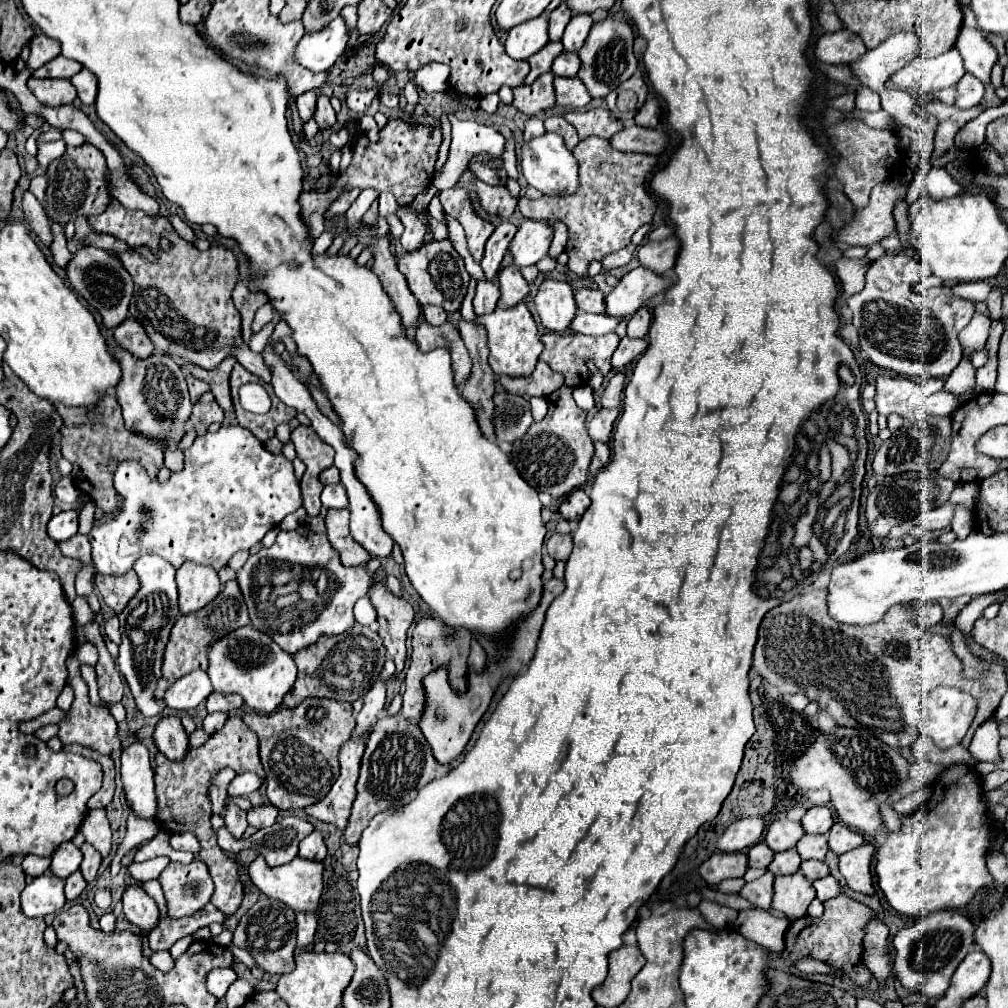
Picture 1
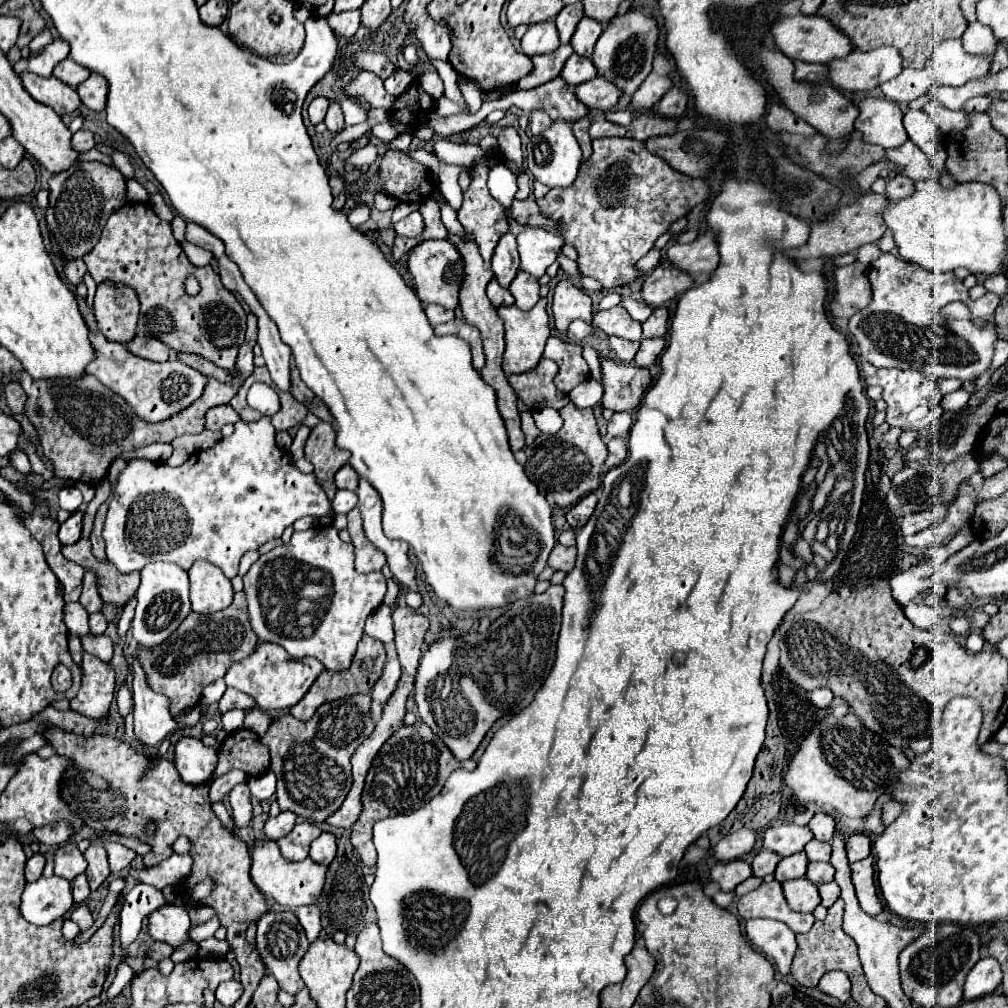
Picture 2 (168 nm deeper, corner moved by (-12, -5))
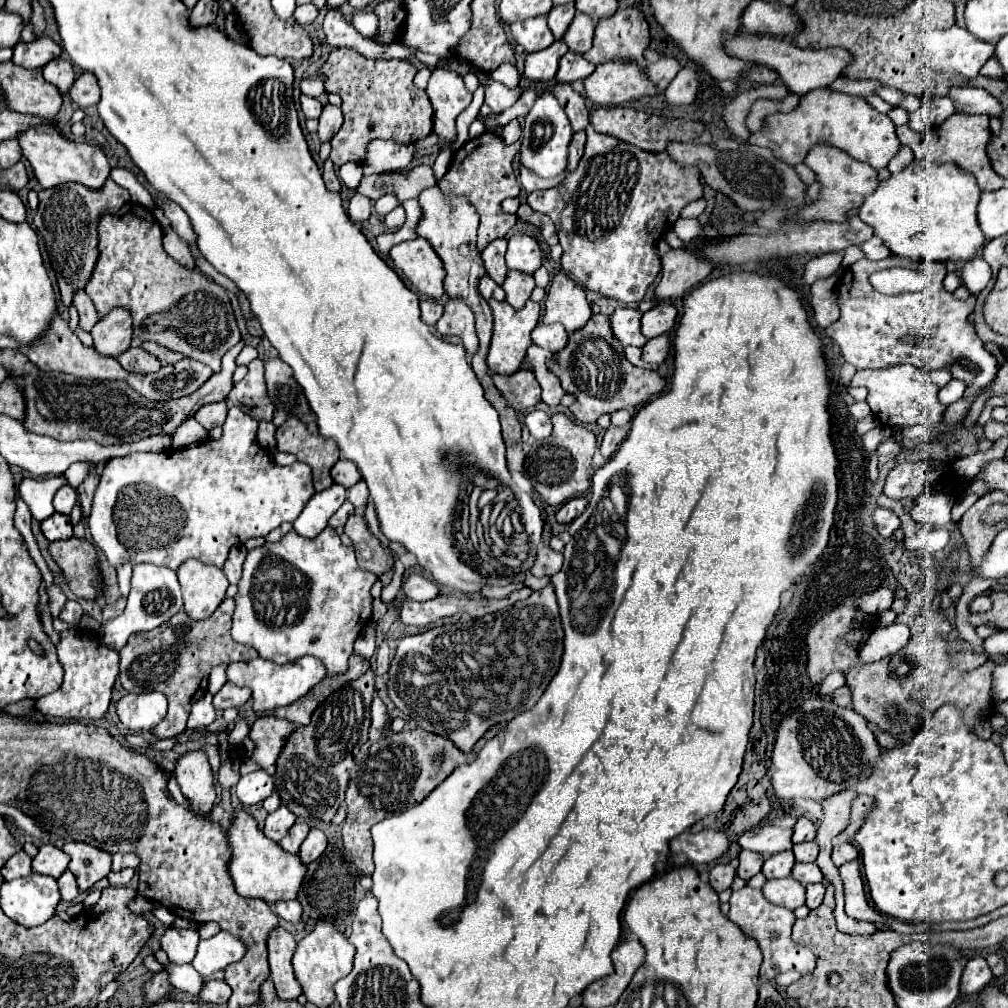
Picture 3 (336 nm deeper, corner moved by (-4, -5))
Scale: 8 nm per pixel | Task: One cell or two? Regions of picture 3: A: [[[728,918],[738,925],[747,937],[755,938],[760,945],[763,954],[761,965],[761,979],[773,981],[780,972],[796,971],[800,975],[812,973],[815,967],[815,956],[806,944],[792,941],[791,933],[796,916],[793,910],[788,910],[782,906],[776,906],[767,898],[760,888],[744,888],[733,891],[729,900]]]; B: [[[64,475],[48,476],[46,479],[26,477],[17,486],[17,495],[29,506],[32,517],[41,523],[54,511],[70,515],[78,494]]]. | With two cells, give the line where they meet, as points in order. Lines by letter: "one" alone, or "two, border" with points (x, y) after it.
A: one
B: two, border (66, 484), (62, 485), (52, 498), (55, 510)

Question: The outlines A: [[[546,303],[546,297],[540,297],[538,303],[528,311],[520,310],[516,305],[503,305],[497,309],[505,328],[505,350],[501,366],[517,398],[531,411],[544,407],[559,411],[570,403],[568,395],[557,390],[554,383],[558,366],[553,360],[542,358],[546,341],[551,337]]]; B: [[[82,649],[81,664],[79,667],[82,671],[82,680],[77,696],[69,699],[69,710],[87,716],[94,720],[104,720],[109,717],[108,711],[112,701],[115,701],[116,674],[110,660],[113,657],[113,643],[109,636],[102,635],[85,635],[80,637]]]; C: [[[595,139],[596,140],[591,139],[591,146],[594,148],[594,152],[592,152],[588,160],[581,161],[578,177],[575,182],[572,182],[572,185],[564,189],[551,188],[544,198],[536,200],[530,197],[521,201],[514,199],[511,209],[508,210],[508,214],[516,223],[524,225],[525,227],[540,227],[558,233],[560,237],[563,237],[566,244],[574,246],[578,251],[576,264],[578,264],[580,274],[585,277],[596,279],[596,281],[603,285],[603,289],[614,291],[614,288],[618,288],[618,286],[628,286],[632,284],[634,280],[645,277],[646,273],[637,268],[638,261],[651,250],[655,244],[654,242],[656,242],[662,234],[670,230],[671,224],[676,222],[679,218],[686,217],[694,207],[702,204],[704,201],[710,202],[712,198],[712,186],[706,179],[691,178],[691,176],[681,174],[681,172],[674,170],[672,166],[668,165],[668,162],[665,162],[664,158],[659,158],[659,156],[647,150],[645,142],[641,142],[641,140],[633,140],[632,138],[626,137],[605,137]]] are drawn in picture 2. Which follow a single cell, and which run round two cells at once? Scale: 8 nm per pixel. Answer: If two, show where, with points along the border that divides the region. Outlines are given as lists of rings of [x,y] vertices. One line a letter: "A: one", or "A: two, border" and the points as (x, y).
A: two, border (542, 358), (531, 369), (521, 373), (511, 373), (507, 376)
B: two, border (84, 652), (93, 653), (109, 663)
C: two, border (537, 199), (536, 202), (539, 210), (555, 223), (563, 236)

